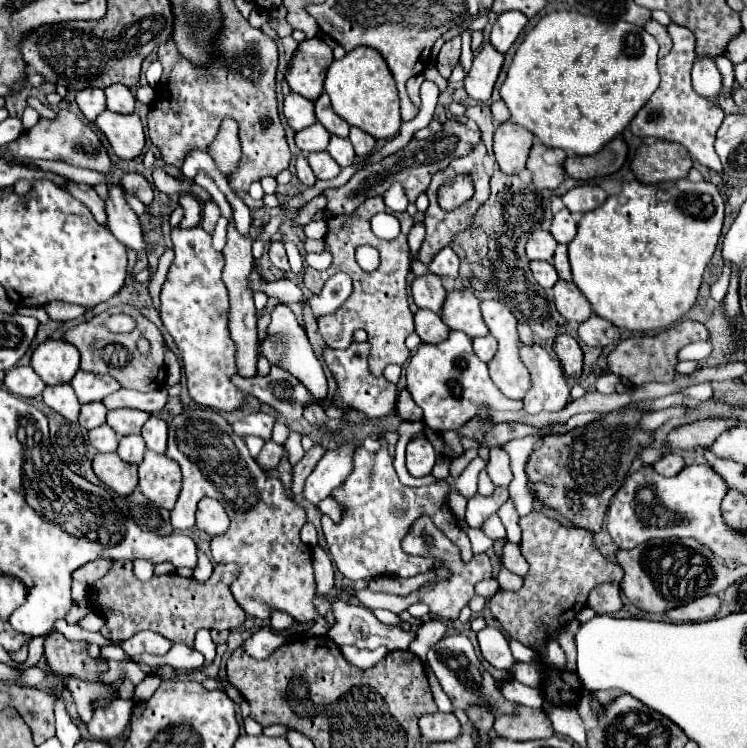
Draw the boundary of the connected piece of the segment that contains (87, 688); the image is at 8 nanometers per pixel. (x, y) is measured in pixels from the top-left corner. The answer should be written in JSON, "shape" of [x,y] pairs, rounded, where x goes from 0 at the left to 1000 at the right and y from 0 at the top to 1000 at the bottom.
{"shape":[[[100,905],[98,910],[92,910],[92,924],[103,940],[103,953],[111,967],[122,964],[124,937],[130,937],[130,932],[146,932],[146,926],[157,921],[157,916],[162,913],[151,913],[151,916],[135,916],[135,913],[119,913],[119,910],[111,913],[111,910],[103,910]]]}

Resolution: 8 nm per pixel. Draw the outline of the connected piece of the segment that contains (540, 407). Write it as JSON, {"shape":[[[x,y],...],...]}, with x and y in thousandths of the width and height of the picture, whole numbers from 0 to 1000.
{"shape":[[[697,459],[697,483],[711,496],[714,517],[703,528],[703,549],[751,549],[762,539],[762,515],[746,480],[740,480],[722,459],[703,464]]]}

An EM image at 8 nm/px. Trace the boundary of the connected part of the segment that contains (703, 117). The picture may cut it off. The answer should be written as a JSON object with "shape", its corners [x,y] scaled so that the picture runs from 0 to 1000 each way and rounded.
{"shape":[[[898,31],[893,36],[898,52],[901,52],[901,66],[893,76],[882,79],[880,90],[882,90],[882,100],[885,100],[885,111],[880,116],[880,122],[871,127],[871,135],[861,140],[861,146],[850,154],[850,159],[845,162],[845,175],[847,180],[855,183],[880,183],[880,186],[890,186],[890,189],[904,189],[912,191],[922,207],[928,213],[933,213],[938,221],[965,231],[965,215],[957,205],[957,178],[963,172],[963,167],[968,164],[971,151],[965,151],[965,146],[960,146],[960,140],[954,135],[944,135],[938,127],[933,127],[925,116],[925,87],[930,79],[930,49],[922,39],[917,39],[914,33],[904,33]]]}

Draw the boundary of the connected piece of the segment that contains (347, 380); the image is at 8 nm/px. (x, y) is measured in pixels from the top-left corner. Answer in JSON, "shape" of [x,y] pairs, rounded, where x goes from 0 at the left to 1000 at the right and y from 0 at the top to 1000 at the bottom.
{"shape":[[[473,459],[467,461],[465,467],[435,467],[432,477],[446,499],[446,504],[451,507],[451,517],[454,517],[454,525],[451,525],[451,533],[448,533],[448,541],[454,547],[465,547],[465,544],[473,544],[483,552],[489,552],[494,560],[507,560],[507,557],[515,557],[521,555],[526,547],[529,547],[529,533],[531,533],[531,515],[518,509],[513,501],[510,504],[502,504],[497,496],[494,496],[494,469],[497,469],[497,461],[494,459]]]}

